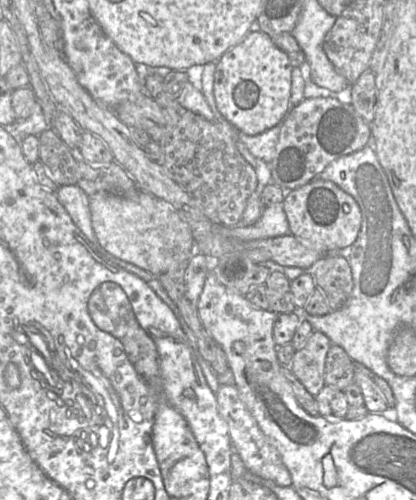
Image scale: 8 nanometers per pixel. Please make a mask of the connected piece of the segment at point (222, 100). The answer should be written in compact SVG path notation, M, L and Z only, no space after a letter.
M256 28L216 62L214 97L220 114L238 131L258 135L282 123L291 110L292 65L271 37Z

